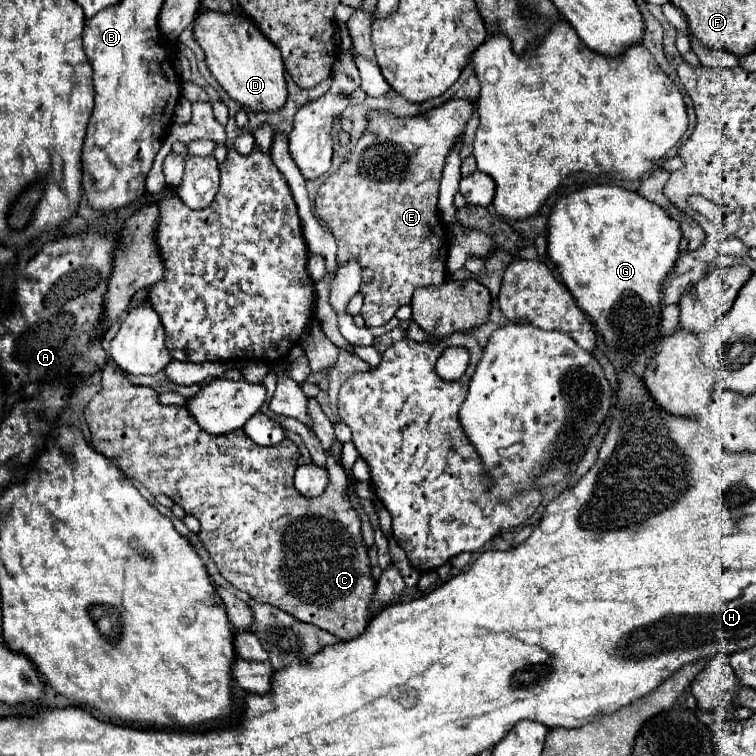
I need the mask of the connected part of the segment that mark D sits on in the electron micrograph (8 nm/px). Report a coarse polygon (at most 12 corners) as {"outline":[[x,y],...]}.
{"outline":[[200,9],[194,39],[256,113],[286,103],[278,47],[248,15]]}

